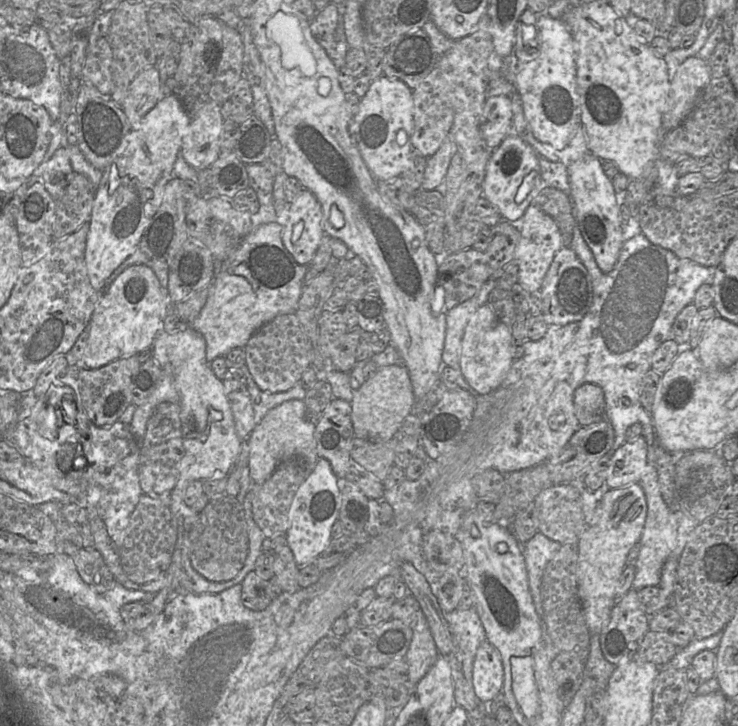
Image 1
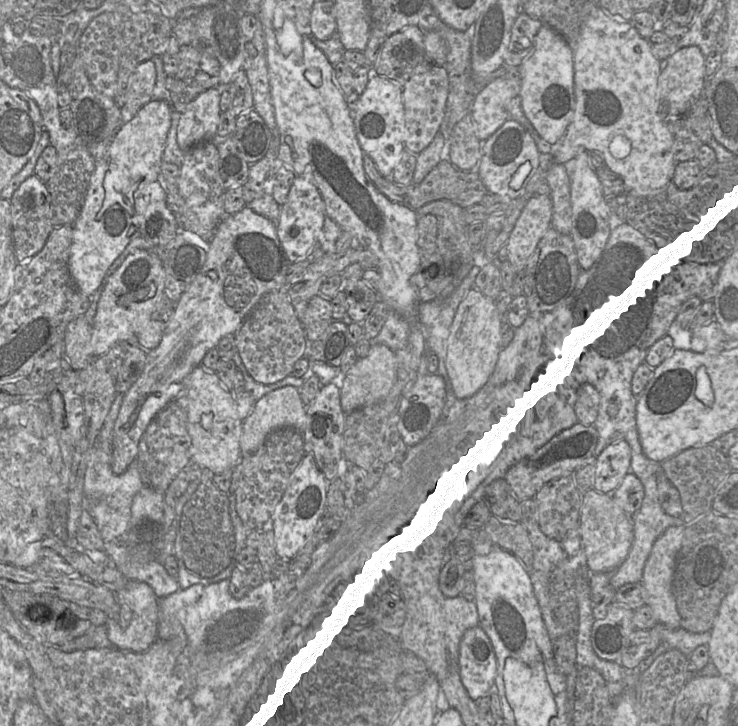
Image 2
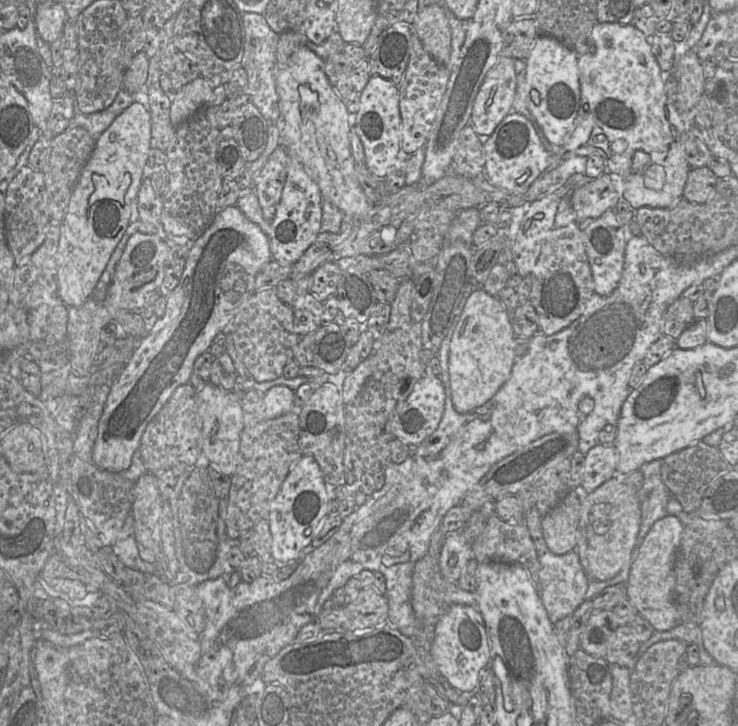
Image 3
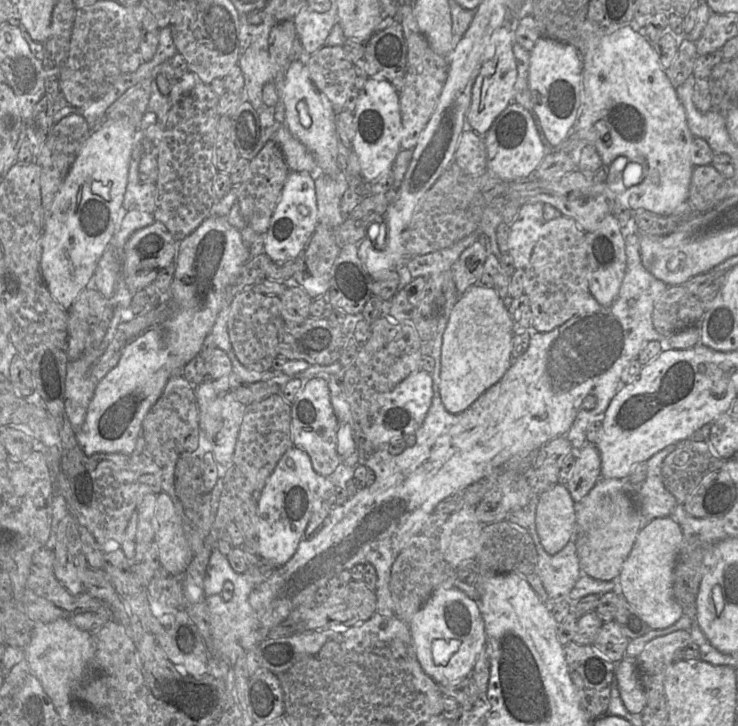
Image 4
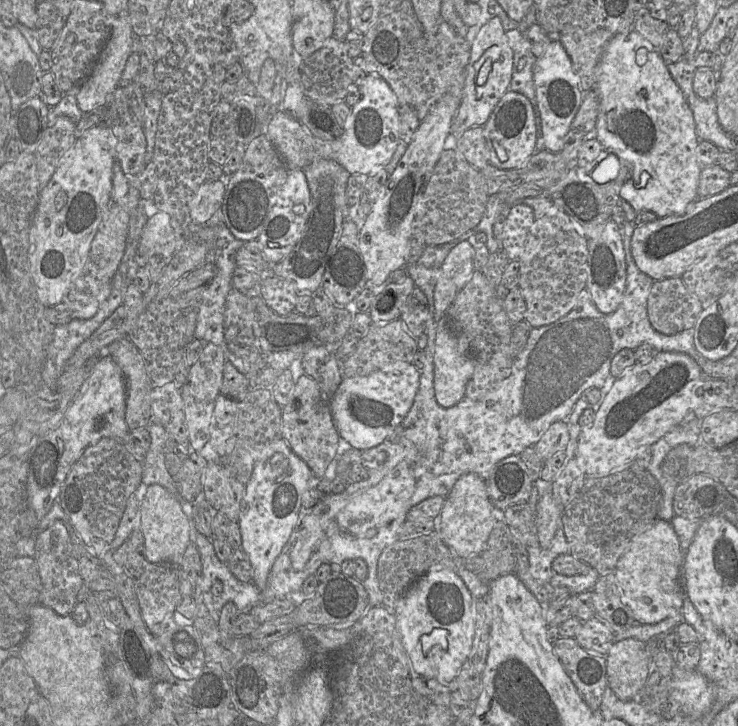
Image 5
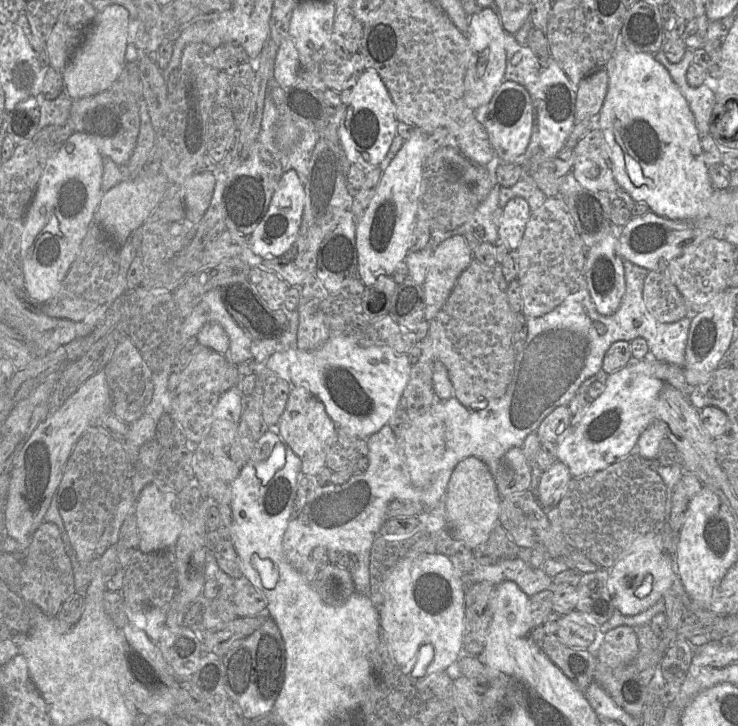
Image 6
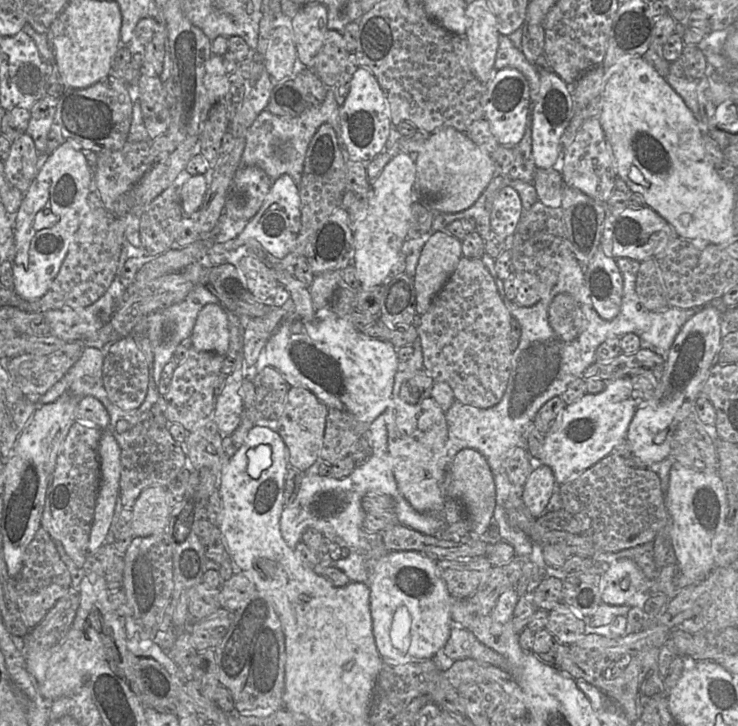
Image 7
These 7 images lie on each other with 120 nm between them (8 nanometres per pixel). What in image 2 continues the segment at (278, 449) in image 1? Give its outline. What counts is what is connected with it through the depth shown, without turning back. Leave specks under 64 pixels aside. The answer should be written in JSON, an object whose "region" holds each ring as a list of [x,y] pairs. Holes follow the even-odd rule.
{"region":[[[285,386],[268,393],[243,421],[242,458],[254,454],[273,430],[291,426],[303,432],[305,425],[306,409],[297,388]]]}

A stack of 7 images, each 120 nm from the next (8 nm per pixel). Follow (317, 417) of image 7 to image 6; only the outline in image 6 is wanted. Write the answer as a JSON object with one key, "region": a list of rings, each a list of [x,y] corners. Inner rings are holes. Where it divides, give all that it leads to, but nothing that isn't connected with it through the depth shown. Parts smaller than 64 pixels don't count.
{"region":[[[292,386],[289,398],[277,425],[277,432],[301,460],[301,472],[317,476],[326,466],[326,455],[337,426],[326,412],[324,404],[303,387]]]}

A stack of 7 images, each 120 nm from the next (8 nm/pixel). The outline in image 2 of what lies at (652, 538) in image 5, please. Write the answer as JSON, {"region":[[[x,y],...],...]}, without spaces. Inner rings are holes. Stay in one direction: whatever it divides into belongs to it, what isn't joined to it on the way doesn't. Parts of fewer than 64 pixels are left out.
{"region":[[[685,524],[670,526],[655,541],[644,566],[641,580],[645,589],[645,605],[648,605],[652,609],[658,623],[662,623],[670,629],[680,627],[680,616],[673,594],[673,578],[677,555],[682,546],[684,531]]]}

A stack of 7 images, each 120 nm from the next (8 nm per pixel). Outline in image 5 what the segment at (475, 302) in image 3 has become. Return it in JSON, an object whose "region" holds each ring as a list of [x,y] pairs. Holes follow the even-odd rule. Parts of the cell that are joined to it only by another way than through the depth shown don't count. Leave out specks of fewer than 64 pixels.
{"region":[[[444,316],[438,323],[434,352],[434,393],[443,408],[465,397],[466,384],[473,375],[473,358],[464,351],[464,343],[447,327]]]}

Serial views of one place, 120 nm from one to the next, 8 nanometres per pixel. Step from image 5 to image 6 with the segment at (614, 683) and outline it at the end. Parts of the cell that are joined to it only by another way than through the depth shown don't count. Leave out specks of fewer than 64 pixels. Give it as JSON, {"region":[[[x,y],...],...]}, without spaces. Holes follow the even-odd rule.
{"region":[[[621,625],[605,634],[597,650],[597,658],[599,663],[618,668],[630,664],[639,651],[640,646],[635,629]]]}

